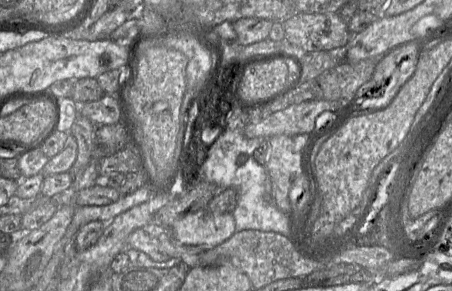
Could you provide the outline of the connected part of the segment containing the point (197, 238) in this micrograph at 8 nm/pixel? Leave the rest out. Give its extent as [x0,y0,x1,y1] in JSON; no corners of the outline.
[171,209,236,246]

